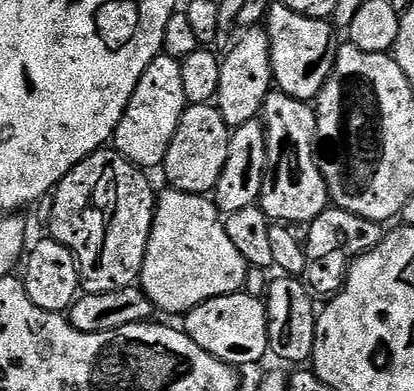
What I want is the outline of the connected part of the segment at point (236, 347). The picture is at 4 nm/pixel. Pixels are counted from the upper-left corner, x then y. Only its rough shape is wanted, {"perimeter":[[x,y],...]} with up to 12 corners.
{"perimeter":[[245,291],[182,317],[201,350],[232,366],[269,352],[267,305]]}

